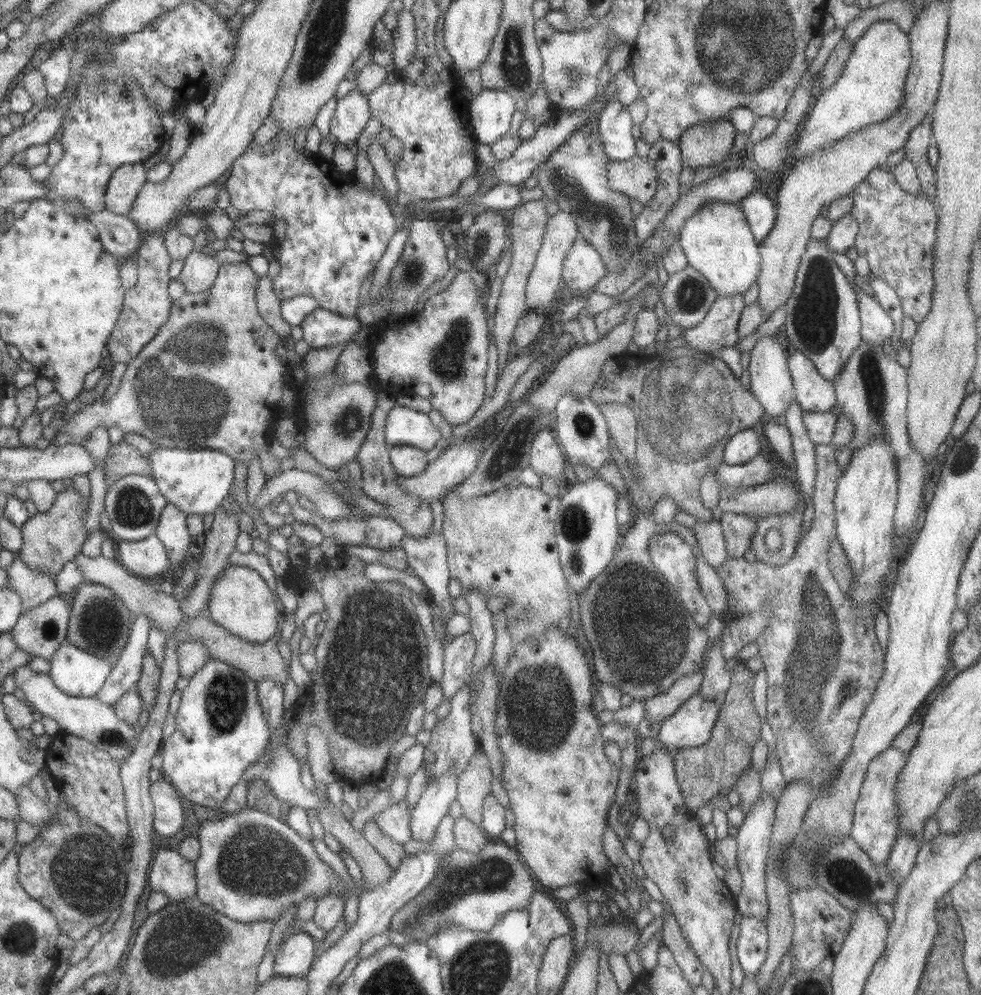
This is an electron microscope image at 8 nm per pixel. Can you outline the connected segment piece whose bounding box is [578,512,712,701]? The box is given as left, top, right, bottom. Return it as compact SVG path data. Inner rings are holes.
M635 512L630 526L623 530L619 547L608 566L589 583L584 594L580 594L580 615L582 630L592 648L594 676L600 684L610 684L633 700L646 700L666 692L672 684L683 676L703 670L707 651L712 638L704 627L698 626L686 608L680 603L671 584L655 569L649 555L650 539L654 535L673 533L680 536L691 547L698 543L694 530L680 525L676 520L669 524L657 524L652 515Z

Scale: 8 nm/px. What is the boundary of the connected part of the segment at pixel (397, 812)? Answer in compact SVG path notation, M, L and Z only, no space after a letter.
M407 800L394 803L391 807L384 809L379 815L374 817L378 826L381 826L388 836L391 836L395 842L406 844L413 839L412 834L412 816L413 811L409 807Z

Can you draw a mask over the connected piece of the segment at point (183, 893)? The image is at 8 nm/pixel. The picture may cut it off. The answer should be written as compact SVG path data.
M160 848L151 866L149 882L153 891L165 892L172 901L197 896L197 864L188 860L180 850L174 852Z

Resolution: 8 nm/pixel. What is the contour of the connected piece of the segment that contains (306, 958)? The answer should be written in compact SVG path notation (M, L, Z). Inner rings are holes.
M295 932L278 948L275 973L279 977L309 977L316 964L318 942L312 934Z

